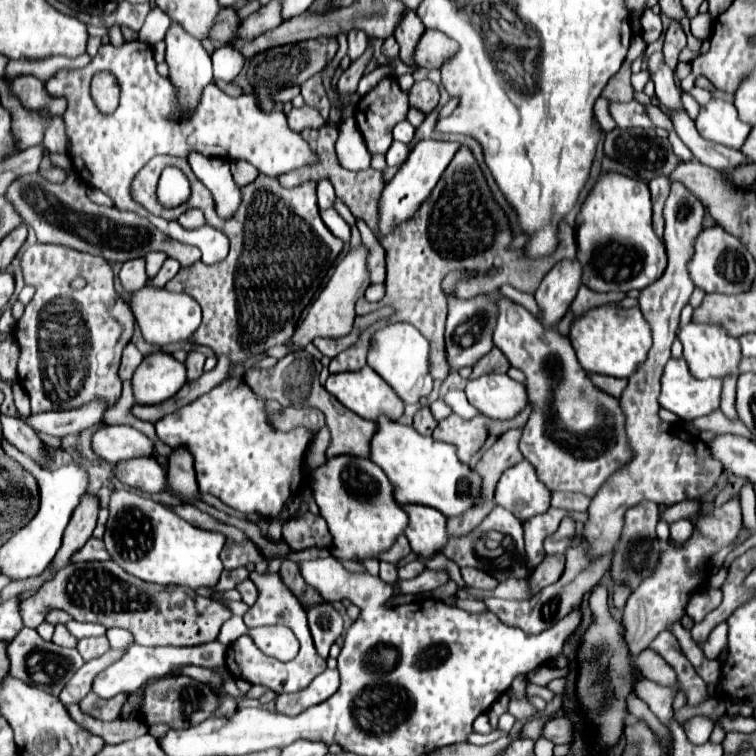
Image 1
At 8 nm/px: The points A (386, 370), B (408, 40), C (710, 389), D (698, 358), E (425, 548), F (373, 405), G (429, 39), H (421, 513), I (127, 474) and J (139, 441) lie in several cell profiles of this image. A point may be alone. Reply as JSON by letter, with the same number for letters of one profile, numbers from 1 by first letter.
{"A":1,"B":2,"C":3,"D":4,"E":5,"F":6,"G":7,"H":5,"I":8,"J":9}

